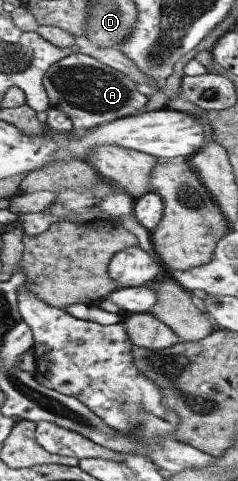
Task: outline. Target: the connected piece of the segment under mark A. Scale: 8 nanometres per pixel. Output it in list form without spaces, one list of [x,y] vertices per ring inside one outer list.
[[[71,53],[54,63],[44,75],[50,109],[58,109],[69,116],[74,130],[85,130],[128,115],[139,113],[149,96],[129,76],[97,61],[90,55]]]

